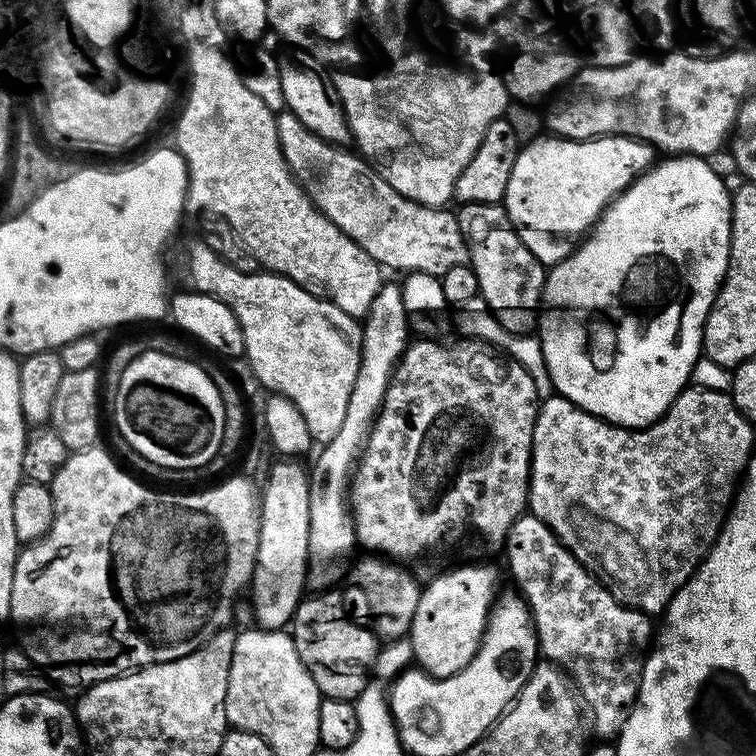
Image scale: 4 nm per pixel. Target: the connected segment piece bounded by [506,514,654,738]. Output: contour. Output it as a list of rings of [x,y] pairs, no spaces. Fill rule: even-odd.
[[[525,514],[516,519],[508,531],[507,548],[508,568],[524,591],[522,596],[532,614],[539,651],[543,655],[545,652],[549,656],[545,657],[570,677],[571,683],[578,689],[579,699],[583,703],[585,700],[592,711],[592,724],[597,734],[619,737],[632,707],[638,702],[644,661],[650,652],[648,643],[654,640],[654,628],[652,632],[652,624],[648,621],[651,620],[649,613],[621,602],[617,593],[615,596],[610,589],[603,588],[588,573],[591,571],[561,542],[560,537],[537,516]]]

